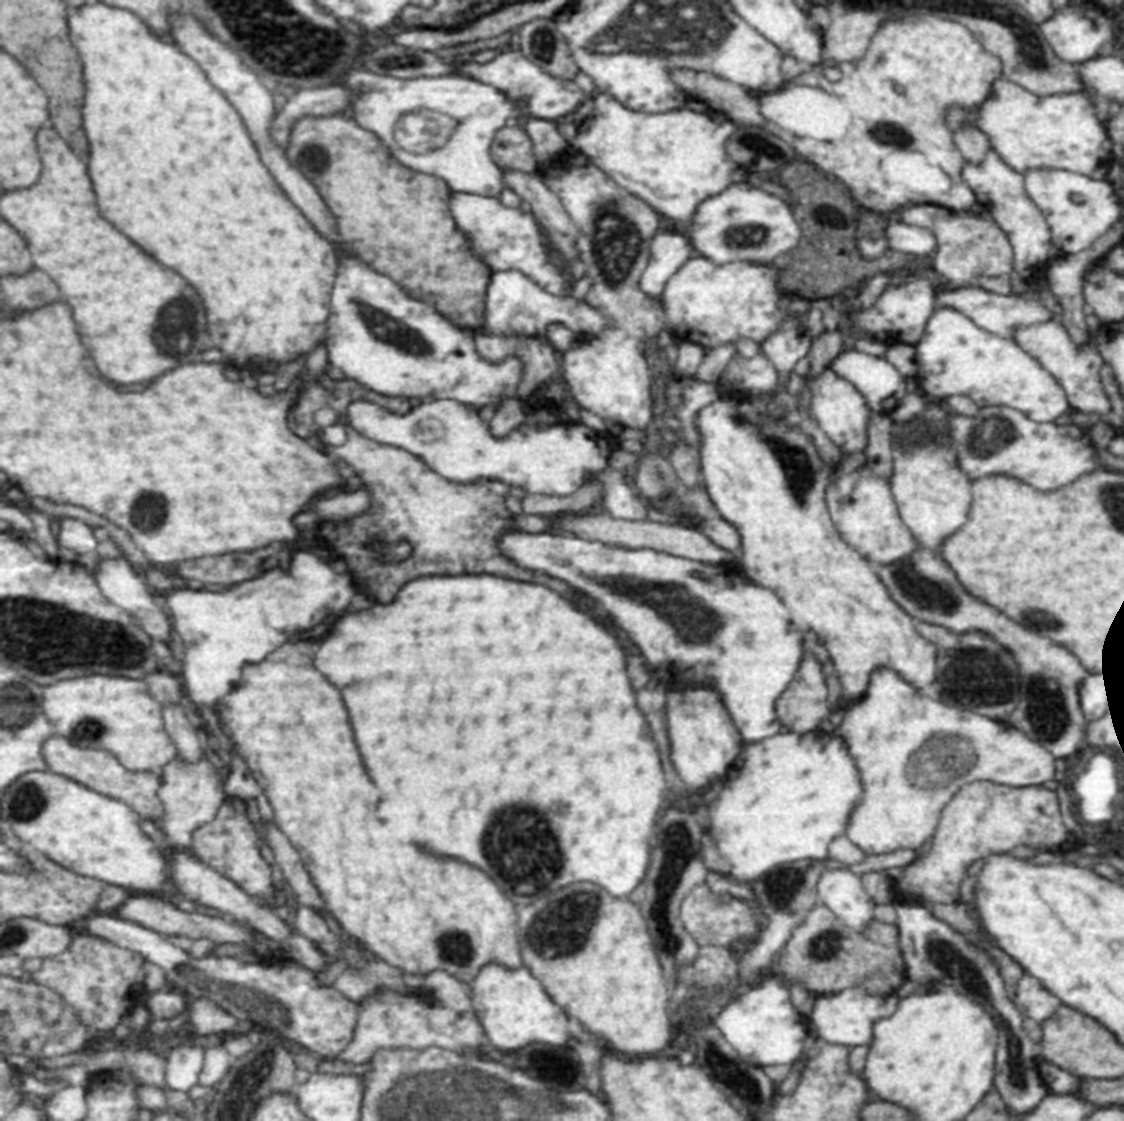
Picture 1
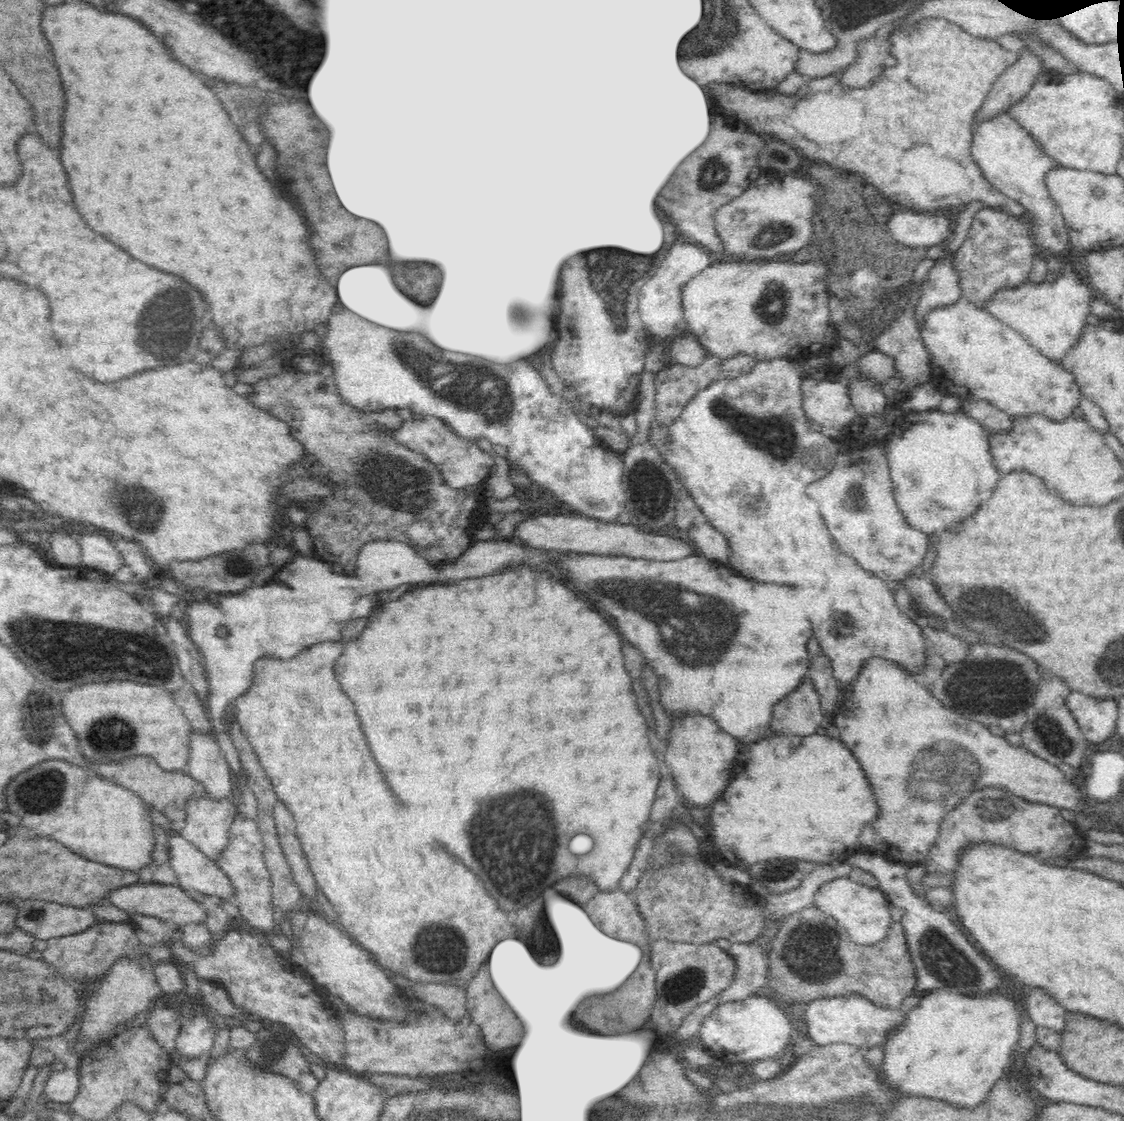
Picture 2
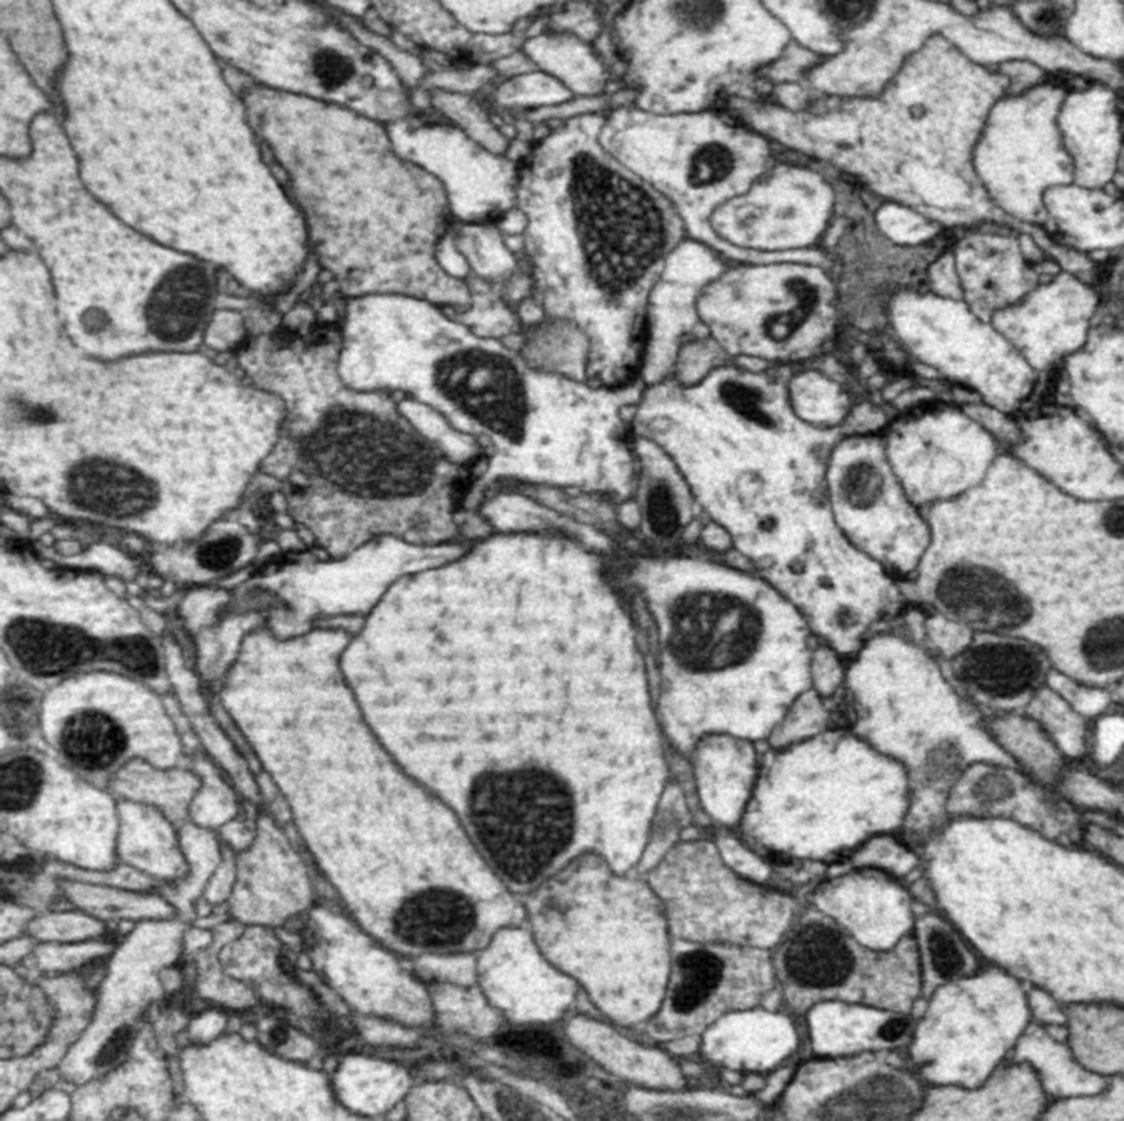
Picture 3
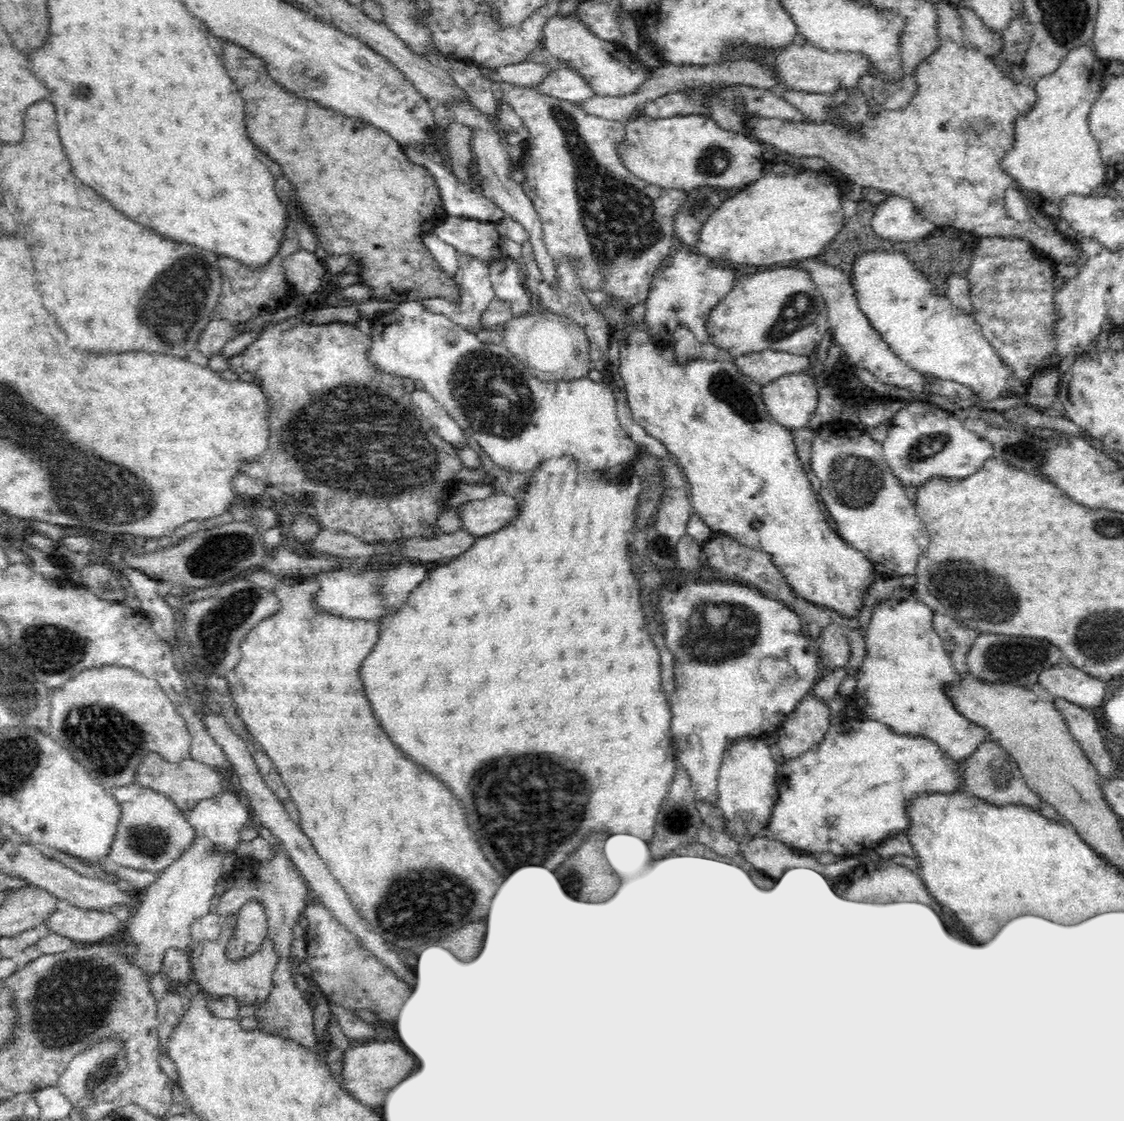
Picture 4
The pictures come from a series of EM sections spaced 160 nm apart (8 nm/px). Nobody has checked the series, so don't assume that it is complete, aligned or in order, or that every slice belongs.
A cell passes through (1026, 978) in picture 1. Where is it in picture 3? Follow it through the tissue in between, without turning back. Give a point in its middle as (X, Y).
(1046, 1011)

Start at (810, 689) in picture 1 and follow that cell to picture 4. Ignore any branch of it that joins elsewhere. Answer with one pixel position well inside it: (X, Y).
(806, 728)

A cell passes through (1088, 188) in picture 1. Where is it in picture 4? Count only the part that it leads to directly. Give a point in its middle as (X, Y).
(1120, 224)

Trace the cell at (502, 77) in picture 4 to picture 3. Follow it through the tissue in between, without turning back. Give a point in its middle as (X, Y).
(468, 82)

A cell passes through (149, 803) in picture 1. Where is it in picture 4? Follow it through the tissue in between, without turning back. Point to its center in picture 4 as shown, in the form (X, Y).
(187, 782)

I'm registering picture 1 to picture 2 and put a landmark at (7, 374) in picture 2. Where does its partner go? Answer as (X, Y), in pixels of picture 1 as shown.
(19, 367)

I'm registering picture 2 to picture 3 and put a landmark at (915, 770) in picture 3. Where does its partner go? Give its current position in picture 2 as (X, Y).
(913, 780)

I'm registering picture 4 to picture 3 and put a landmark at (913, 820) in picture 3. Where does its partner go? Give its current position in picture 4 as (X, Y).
(924, 815)

